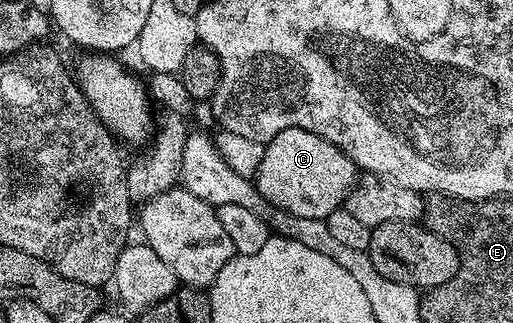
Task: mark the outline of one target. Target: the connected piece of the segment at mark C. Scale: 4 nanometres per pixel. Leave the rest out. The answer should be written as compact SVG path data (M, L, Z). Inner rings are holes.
M287 129L265 144L254 184L274 207L302 219L322 221L347 202L358 184L358 170L334 143L305 129Z

